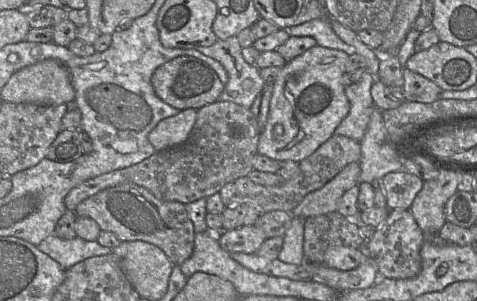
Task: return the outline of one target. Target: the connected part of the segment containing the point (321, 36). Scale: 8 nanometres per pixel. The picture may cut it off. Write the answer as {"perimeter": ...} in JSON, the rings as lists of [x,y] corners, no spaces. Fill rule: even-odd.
{"perimeter":[[[329,16],[327,18],[314,19],[303,24],[292,26],[284,29],[290,36],[310,36],[313,37],[317,45],[344,51],[349,56],[356,53],[353,46],[345,43],[332,29],[329,22]]]}

